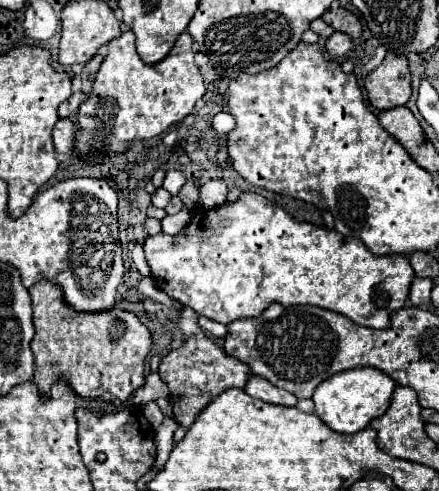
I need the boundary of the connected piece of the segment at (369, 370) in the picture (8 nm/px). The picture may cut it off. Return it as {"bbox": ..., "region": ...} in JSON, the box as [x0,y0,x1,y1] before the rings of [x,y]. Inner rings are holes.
{"bbox":[313,367,395,435],"region":[[[373,367],[349,369],[329,377],[315,389],[313,393],[315,413],[325,425],[329,425],[329,429],[351,435],[365,429],[373,419],[381,417],[387,411],[393,389],[395,389],[395,381],[379,369]]]}

